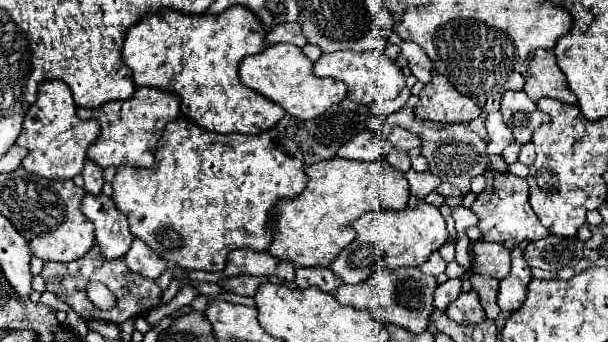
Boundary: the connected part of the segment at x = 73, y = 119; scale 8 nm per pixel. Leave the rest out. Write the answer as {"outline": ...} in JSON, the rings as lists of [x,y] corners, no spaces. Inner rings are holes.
{"outline":[[[46,80],[38,86],[38,98],[24,116],[18,144],[28,148],[28,156],[22,160],[26,172],[38,174],[48,180],[66,180],[82,172],[86,150],[98,136],[98,122],[82,120],[76,114],[76,102],[66,82]]]}

